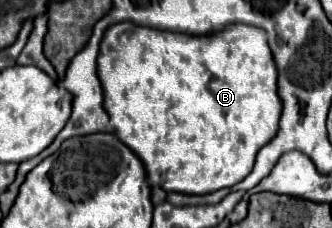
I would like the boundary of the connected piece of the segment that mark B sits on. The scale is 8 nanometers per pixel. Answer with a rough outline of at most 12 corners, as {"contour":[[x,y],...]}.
{"contour":[[106,31],[104,109],[152,185],[240,183],[278,133],[266,31]]}

